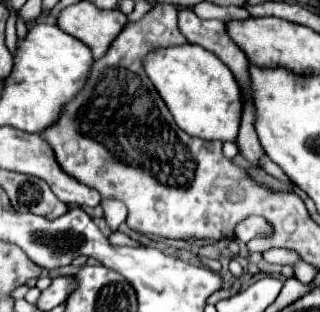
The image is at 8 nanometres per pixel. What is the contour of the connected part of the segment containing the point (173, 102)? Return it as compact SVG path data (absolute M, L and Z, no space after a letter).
M192 43L154 47L142 65L182 131L208 141L234 141L238 137L242 117L240 87L232 71L214 53Z

